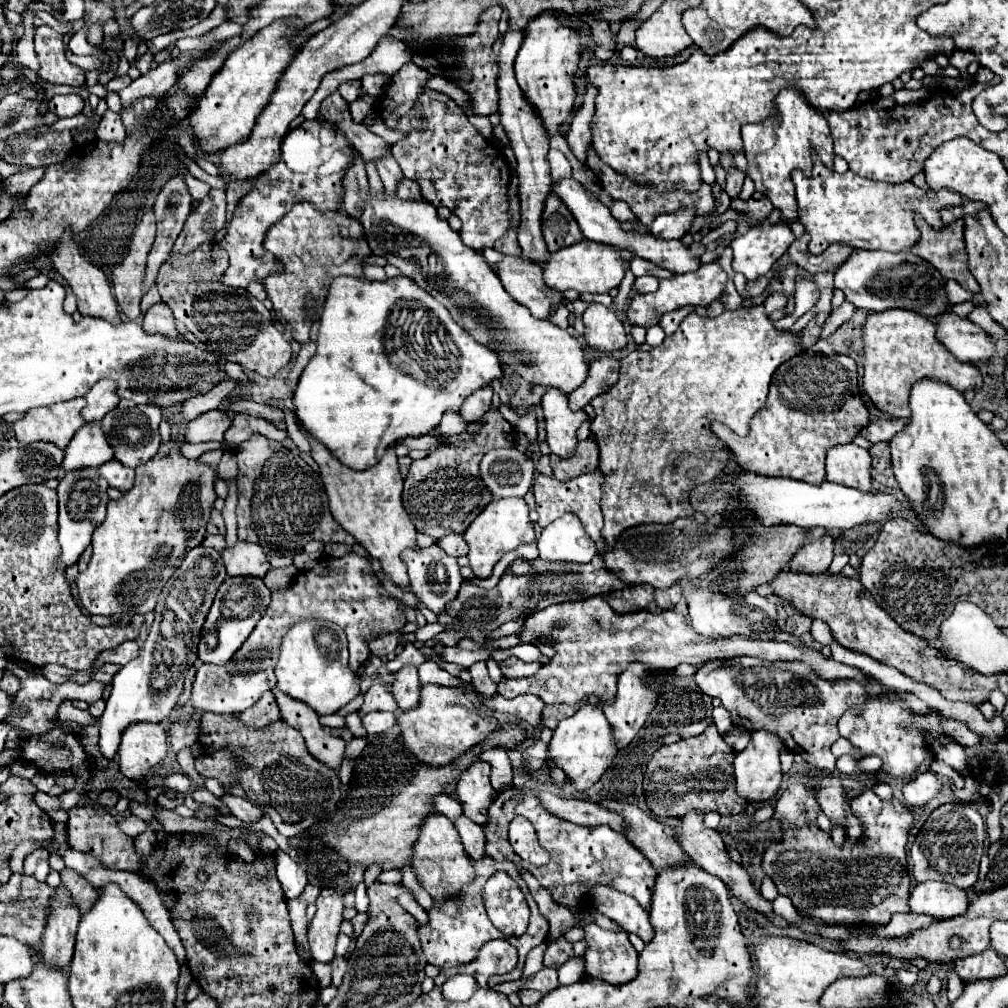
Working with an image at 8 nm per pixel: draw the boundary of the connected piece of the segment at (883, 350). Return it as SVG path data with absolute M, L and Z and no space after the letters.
M885 310L867 314L867 322L863 326L863 346L863 390L871 402L889 418L909 420L909 392L917 380L933 378L961 392L979 390L983 384L979 368L975 364L959 362L941 342L937 342L935 324L909 310Z

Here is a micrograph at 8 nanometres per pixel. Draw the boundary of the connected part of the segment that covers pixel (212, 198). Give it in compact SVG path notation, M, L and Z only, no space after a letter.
M209 190L209 194L193 208L187 218L173 254L189 254L205 242L213 242L215 232L225 226L225 190Z

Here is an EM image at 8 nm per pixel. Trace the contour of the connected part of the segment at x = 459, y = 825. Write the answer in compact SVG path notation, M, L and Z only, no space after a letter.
M461 816L457 822L455 822L455 828L457 832L461 834L461 840L463 840L463 846L467 850L467 854L473 858L473 860L479 860L479 858L485 858L487 852L485 852L485 832L479 824L471 822L469 818Z

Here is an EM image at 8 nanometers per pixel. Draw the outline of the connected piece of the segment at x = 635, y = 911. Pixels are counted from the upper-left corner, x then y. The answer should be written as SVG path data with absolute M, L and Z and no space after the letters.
M595 886L591 890L595 908L615 920L625 932L635 932L645 944L653 938L653 926L649 922L649 914L627 894L621 894L613 888Z

